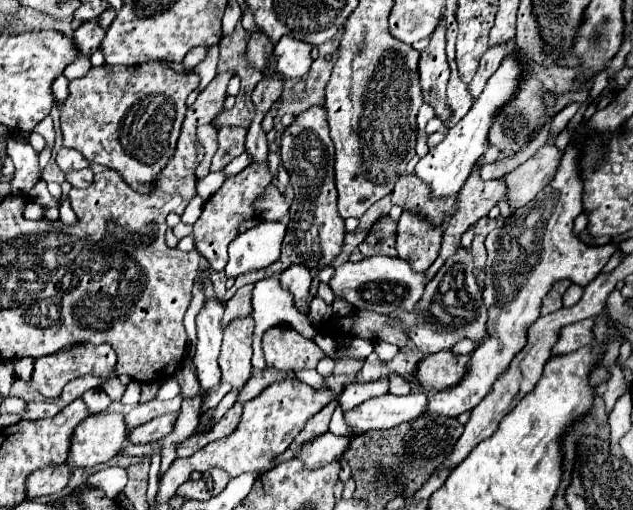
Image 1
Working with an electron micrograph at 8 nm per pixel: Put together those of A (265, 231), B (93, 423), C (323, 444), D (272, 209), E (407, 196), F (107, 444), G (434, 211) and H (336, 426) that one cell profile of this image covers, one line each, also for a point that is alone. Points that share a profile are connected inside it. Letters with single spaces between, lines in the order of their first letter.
A
B F
C
D
E G
H

